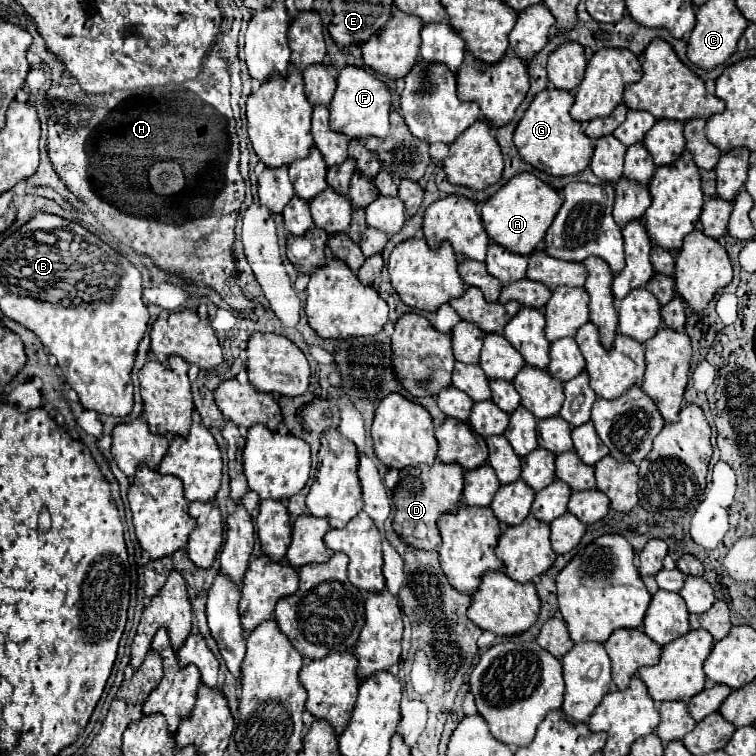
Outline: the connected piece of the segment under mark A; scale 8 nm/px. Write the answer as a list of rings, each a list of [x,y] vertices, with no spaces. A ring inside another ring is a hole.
[[[521,172],[503,184],[487,202],[483,202],[481,220],[493,242],[527,256],[543,240],[561,204],[563,198],[551,184],[543,182],[531,172]]]

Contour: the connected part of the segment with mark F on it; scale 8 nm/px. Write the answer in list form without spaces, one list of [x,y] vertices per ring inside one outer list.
[[[345,66],[337,76],[337,90],[329,104],[333,130],[343,132],[349,138],[367,136],[387,136],[389,134],[389,112],[391,112],[391,92],[385,82],[377,78],[375,72],[361,66]]]

